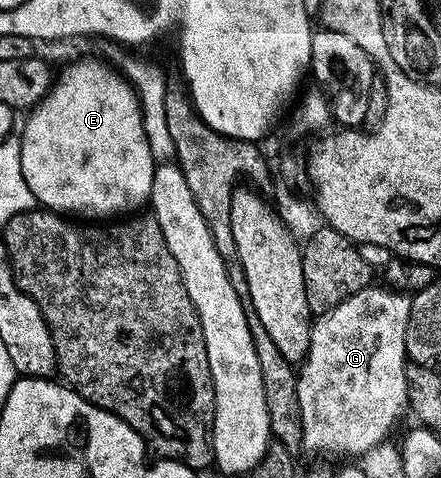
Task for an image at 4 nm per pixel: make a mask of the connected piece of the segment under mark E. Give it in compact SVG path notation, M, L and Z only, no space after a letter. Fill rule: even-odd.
M95 56L79 57L61 66L64 67L58 70L52 85L48 87L48 91L44 94L44 99L31 107L30 113L27 115L29 118L24 122L24 131L18 134L22 176L30 188L33 199L35 199L41 207L55 210L65 216L79 216L84 220L108 220L113 216L123 215L125 212L139 211L141 207L143 207L140 205L142 205L143 202L145 205L145 203L151 199L154 172L156 171L158 162L152 157L150 145L146 140L146 133L143 132L140 102L135 91L132 89L131 83L129 83L119 71L109 65L107 61Z

